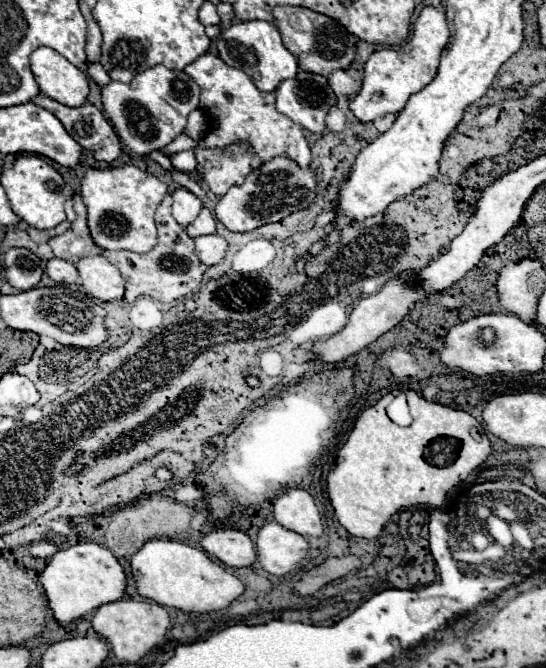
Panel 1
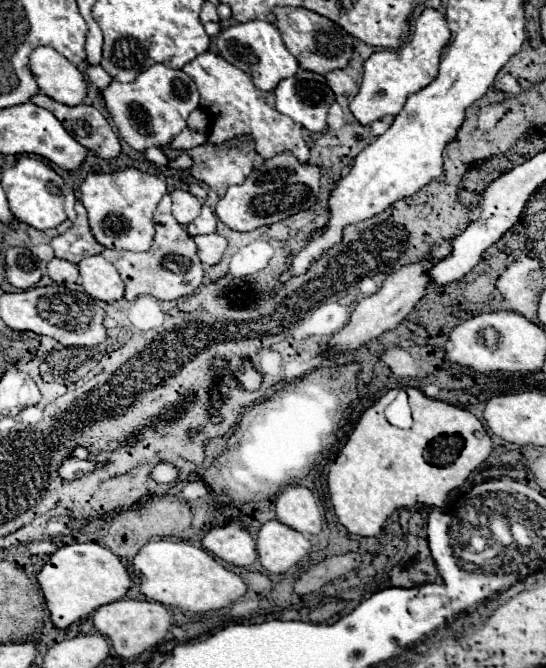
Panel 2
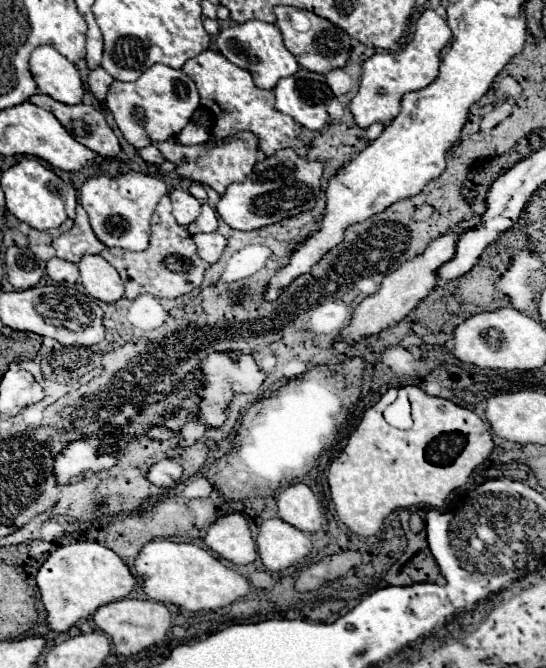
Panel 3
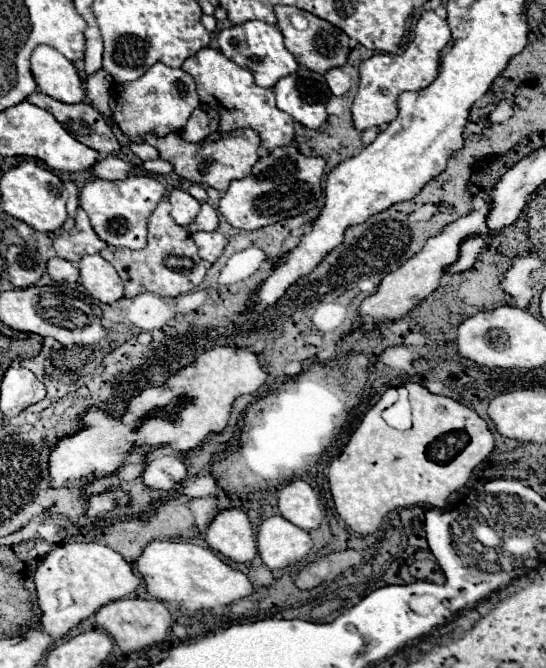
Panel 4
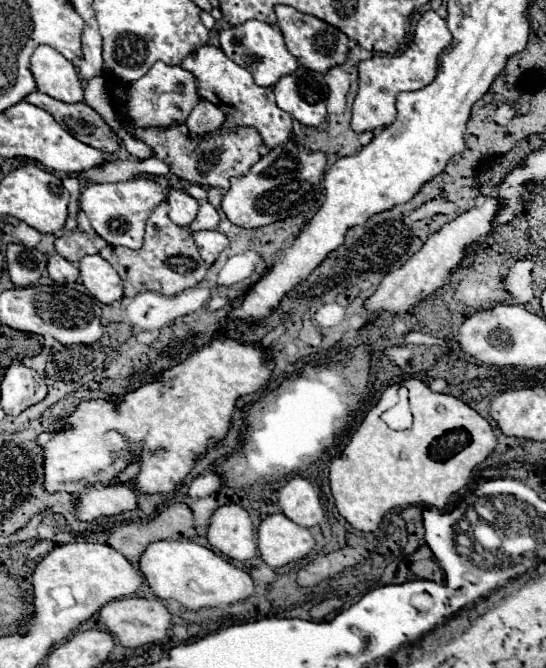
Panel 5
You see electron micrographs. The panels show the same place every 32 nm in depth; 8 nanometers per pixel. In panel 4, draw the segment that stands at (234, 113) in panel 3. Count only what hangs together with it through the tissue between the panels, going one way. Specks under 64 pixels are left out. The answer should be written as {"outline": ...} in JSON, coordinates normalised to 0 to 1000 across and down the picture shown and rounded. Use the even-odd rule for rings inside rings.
{"outline":[[[396,72],[363,75],[355,84],[337,90],[333,105],[344,108],[359,120],[370,153],[388,156],[392,162],[410,159],[418,165],[432,165],[432,168],[407,171],[399,198],[425,198],[432,192],[462,192],[476,201],[480,219],[495,228],[520,216],[542,216],[538,213],[538,180],[524,168],[509,165],[502,153],[502,138],[495,132],[469,129],[462,111],[451,102],[440,102],[436,96],[418,90],[403,75]]]}

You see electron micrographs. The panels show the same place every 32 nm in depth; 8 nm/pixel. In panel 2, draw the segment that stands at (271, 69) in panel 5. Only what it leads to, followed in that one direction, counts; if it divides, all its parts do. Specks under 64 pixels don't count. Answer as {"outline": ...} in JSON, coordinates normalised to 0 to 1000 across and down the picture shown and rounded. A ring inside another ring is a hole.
{"outline":[[[458,30],[451,36],[429,36],[396,54],[396,69],[403,75],[403,84],[414,87],[421,96],[436,99],[440,105],[454,108],[469,132],[476,135],[502,135],[513,120],[538,114],[546,105],[542,87],[520,72],[513,45],[495,33]]]}

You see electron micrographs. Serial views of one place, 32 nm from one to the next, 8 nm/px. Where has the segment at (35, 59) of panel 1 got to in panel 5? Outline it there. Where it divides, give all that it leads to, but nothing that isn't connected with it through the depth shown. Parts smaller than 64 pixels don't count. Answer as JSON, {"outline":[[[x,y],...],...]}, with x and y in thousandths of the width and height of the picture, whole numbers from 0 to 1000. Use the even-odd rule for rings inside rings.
{"outline":[[[73,69],[59,81],[55,105],[66,132],[114,153],[150,153],[150,123],[139,102],[95,69]]]}

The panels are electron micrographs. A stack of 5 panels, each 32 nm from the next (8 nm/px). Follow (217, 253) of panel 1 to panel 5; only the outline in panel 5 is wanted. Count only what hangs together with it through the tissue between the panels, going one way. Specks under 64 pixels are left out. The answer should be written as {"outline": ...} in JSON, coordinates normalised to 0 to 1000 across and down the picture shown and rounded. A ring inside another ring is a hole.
{"outline":[[[363,344],[352,353],[355,353],[355,362],[366,374],[366,383],[381,395],[388,395],[403,383],[403,377],[421,365],[421,359],[399,344]]]}

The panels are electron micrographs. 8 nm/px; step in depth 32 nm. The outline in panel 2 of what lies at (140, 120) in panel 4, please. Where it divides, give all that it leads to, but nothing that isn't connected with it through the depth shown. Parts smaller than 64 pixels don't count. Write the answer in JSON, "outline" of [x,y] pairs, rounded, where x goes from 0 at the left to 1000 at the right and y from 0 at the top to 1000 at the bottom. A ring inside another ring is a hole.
{"outline":[[[282,96],[238,126],[205,123],[190,138],[190,153],[220,204],[245,225],[264,228],[275,219],[300,219],[315,213],[341,192],[348,168],[363,162],[363,135],[355,120],[333,105]]]}

